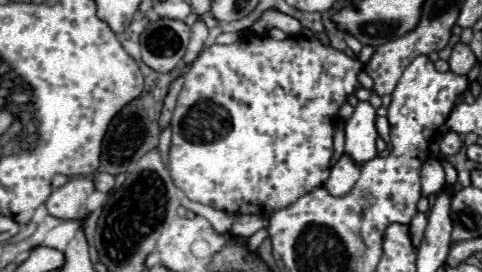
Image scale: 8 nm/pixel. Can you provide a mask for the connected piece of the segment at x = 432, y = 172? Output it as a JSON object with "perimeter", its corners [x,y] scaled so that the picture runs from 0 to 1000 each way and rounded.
{"perimeter":[[[888,585],[880,599],[880,621],[876,621],[876,710],[880,717],[913,710],[921,673],[925,673],[925,651],[921,651],[921,621],[917,621],[913,592]]]}

